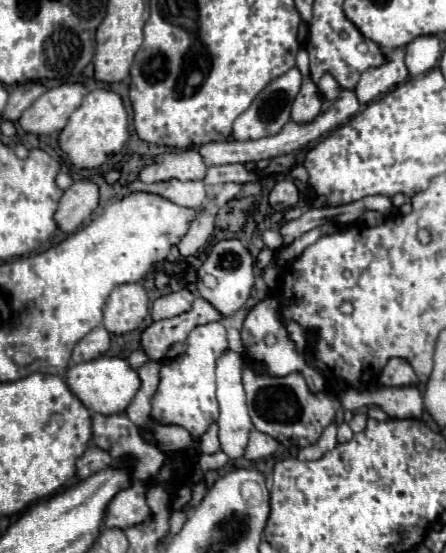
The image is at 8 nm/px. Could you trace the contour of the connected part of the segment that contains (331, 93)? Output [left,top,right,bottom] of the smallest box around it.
[316,75,340,99]

